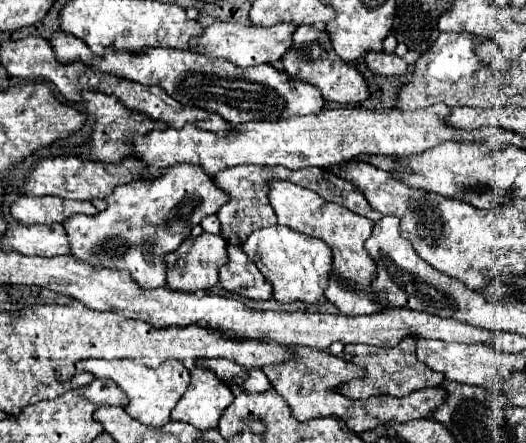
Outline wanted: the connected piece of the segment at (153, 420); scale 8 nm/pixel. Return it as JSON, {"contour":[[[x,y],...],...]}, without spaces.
{"contour":[[[91,359],[91,361],[81,361],[79,371],[89,371],[95,377],[113,379],[129,397],[129,405],[125,407],[125,411],[137,421],[153,427],[163,427],[171,421],[171,409],[177,405],[177,401],[181,399],[183,391],[189,385],[189,371],[183,367],[181,361],[175,359],[163,363],[157,369],[149,369],[137,359],[113,359],[113,361]]]}

